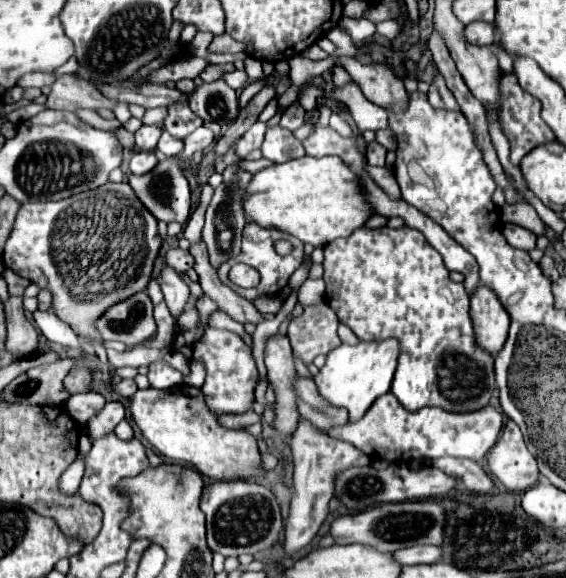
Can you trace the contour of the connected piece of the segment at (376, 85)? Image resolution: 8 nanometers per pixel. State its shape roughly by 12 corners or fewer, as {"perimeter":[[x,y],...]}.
{"perimeter":[[335,60],[361,86],[367,100],[405,112],[409,94],[385,64]]}

